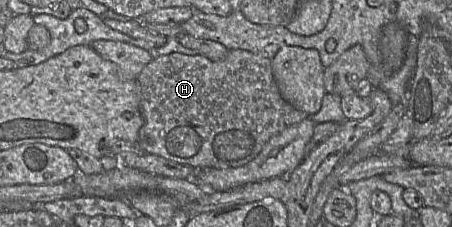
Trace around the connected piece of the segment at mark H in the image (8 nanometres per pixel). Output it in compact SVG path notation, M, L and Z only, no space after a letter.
M242 49L229 50L225 59L217 62L200 54L178 52L153 58L136 79L144 120L139 130L138 144L149 154L189 165L194 169L237 168L251 162L273 136L309 116L281 96L273 77L271 61Z

